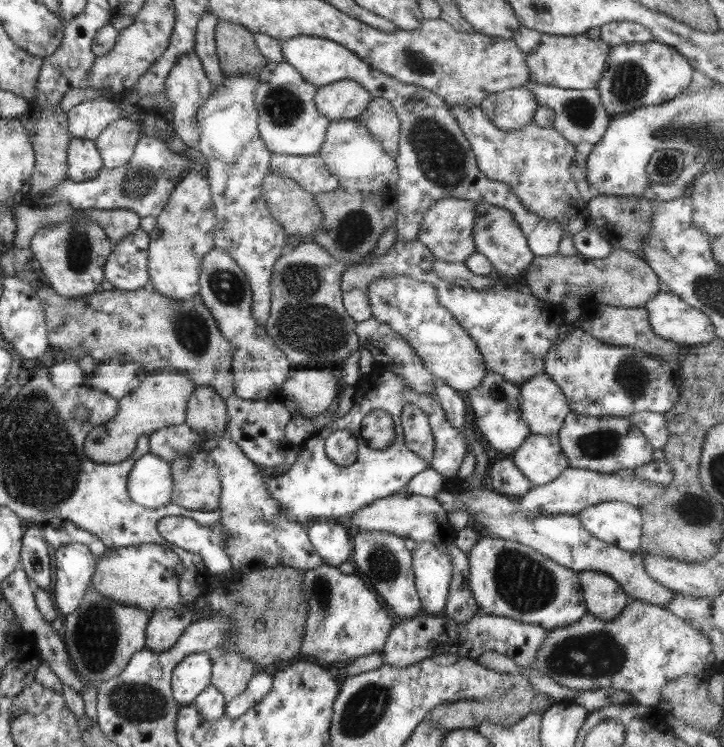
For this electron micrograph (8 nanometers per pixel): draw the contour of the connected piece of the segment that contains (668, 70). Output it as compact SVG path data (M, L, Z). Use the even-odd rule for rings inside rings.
M654 40L645 43L624 43L611 47L597 90L604 109L614 118L673 100L690 87L693 72L694 68L687 59L671 46Z

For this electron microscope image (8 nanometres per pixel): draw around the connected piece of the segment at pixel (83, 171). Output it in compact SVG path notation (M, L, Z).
M73 138L68 148L67 165L68 178L82 182L99 175L103 160L94 141Z

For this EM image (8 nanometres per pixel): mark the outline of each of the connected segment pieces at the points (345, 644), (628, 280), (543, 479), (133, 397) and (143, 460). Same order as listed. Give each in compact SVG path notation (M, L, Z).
M324 564L301 572L308 616L299 654L336 664L381 652L396 621L379 596L357 574L343 574L338 567Z
M623 248L612 249L603 259L589 259L579 254L564 256L559 252L550 256L535 256L525 272L531 293L546 304L562 303L567 294L579 296L582 302L598 302L624 308L644 307L662 288L659 276L646 260Z
M530 433L511 460L534 487L550 484L569 467L557 434Z
M178 372L147 375L134 390L117 399L118 412L108 422L98 425L87 434L83 444L85 456L98 464L116 464L126 460L135 451L138 437L151 435L157 430L185 422L188 399L195 391L195 387L193 381Z
M150 452L136 460L127 478L130 498L144 508L168 506L173 488L171 464Z

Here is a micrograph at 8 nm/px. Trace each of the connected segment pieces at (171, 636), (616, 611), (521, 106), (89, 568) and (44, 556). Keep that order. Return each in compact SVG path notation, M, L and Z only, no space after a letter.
M184 606L156 611L145 630L145 648L155 653L170 650L197 617Z
M586 570L578 578L588 614L606 623L614 621L631 600L618 582L605 573Z
M524 86L490 95L480 108L494 126L510 134L532 124L539 105L532 90Z
M80 543L56 549L54 598L58 612L62 612L65 617L78 610L84 595L91 588L97 562L98 558Z
M39 524L26 525L20 551L20 564L28 578L34 580L39 588L50 590L52 582L52 558L50 558L51 546L45 539L43 528Z

